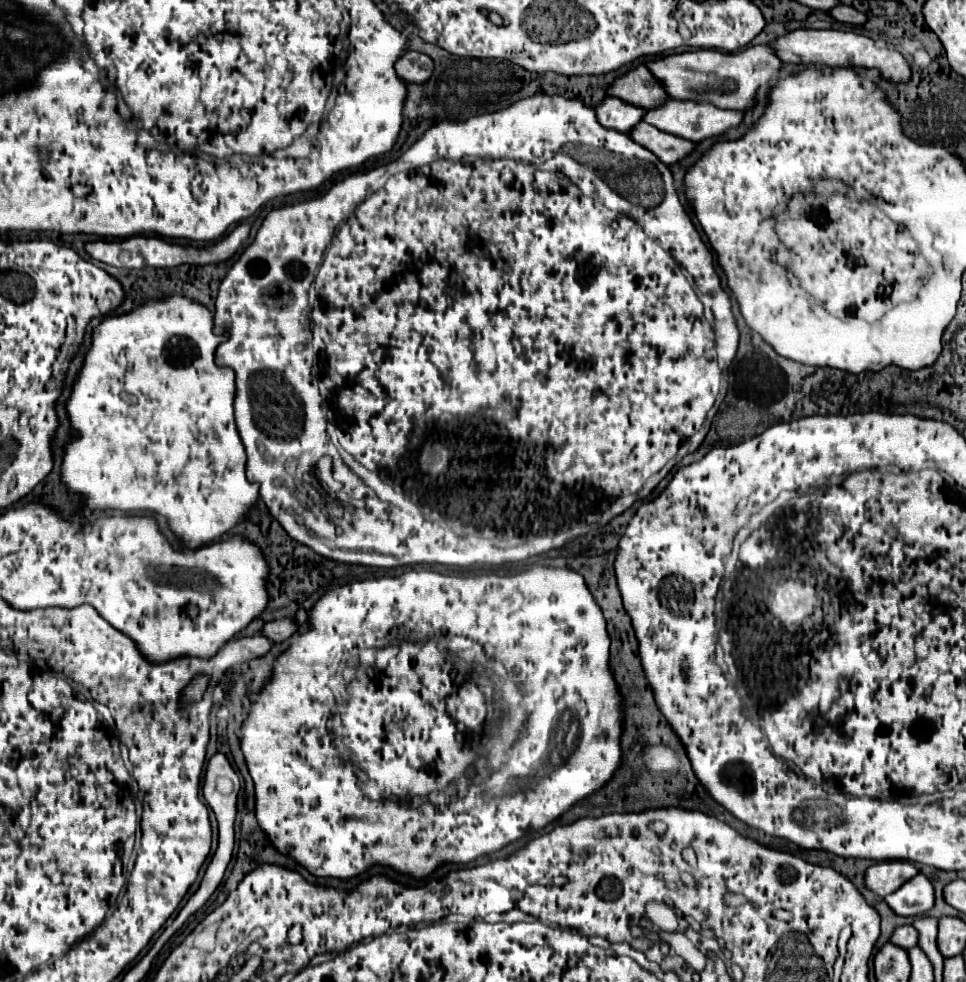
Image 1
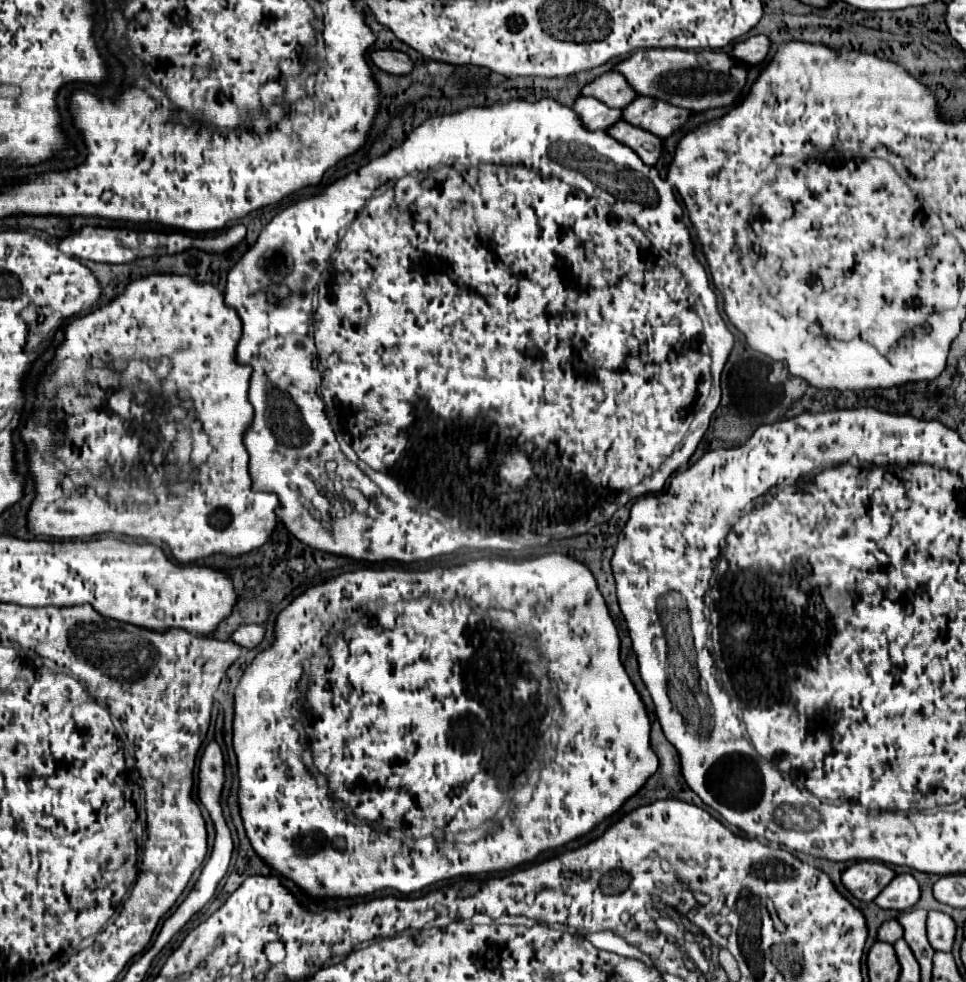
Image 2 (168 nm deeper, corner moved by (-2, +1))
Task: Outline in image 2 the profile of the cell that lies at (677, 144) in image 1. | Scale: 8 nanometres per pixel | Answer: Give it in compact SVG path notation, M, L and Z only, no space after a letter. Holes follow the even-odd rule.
M622 121L622 123L614 123L614 127L610 127L610 131L606 131L608 135L612 135L612 139L618 139L622 145L632 147L632 151L646 163L646 165L656 165L660 153L662 153L662 139L658 139L656 135L632 127L630 123Z

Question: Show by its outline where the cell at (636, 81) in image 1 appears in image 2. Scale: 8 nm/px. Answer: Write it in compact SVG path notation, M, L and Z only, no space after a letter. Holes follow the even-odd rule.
M604 73L596 77L592 83L584 85L580 93L584 97L594 97L614 109L624 109L630 101L638 97L636 91L628 85L628 81L620 73Z

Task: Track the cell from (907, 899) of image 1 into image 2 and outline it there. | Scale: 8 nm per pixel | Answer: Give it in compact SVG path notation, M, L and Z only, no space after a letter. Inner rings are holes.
M910 873L896 875L892 883L888 883L874 899L874 903L882 909L894 909L904 911L916 905L920 899L920 885Z

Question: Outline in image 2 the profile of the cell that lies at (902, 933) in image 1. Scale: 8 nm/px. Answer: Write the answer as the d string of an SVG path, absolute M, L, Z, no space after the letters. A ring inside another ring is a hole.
M890 919L890 921L884 921L880 927L878 927L878 941L886 941L886 943L894 943L902 937L902 927L896 919Z

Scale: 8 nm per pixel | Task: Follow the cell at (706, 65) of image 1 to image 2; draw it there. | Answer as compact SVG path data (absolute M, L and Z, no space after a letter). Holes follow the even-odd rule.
M650 49L636 51L628 59L614 65L614 71L626 77L638 95L662 99L666 103L704 111L732 105L746 87L746 67L734 63L724 51L682 51L682 49Z

